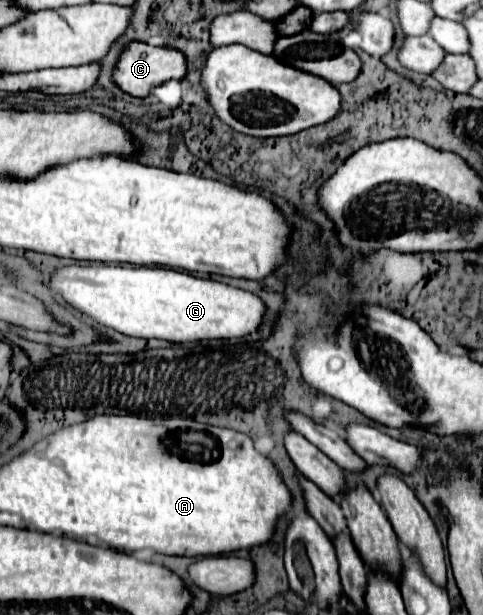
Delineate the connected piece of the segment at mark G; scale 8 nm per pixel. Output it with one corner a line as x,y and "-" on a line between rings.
90,264
90,266
66,266
54,272
48,286
60,294
70,306
92,316
98,324
110,326
126,336
136,338
160,338
176,344
200,342
200,340
230,340
258,332
266,314
266,304
252,292
216,282
196,278
186,272
158,266
126,266
126,264

